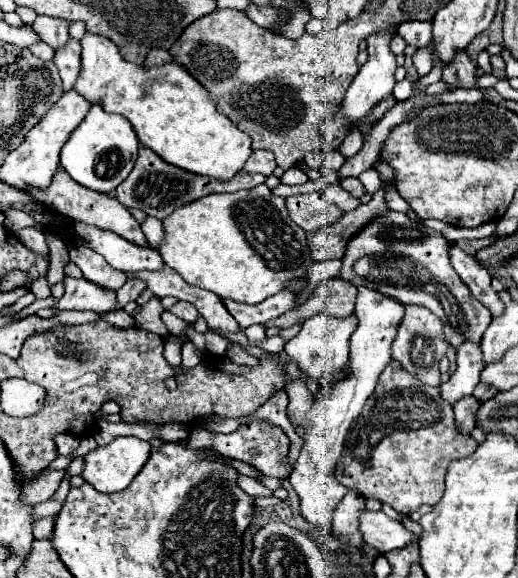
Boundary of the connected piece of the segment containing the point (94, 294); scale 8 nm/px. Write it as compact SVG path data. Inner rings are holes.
M64 276L64 296L56 302L60 310L92 310L98 314L114 312L116 308L116 292L106 290L86 278L68 278Z

